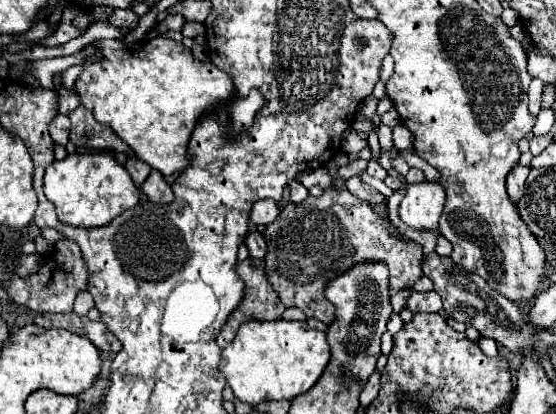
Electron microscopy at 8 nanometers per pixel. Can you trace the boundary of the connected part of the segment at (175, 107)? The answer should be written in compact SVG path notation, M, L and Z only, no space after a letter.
M156 37L152 41L140 41L140 43L122 43L118 39L100 39L98 41L98 55L104 59L98 63L88 65L76 79L76 93L86 109L90 109L96 117L96 121L110 125L112 131L128 143L134 153L148 163L152 169L160 171L162 175L172 175L174 171L184 171L190 165L188 155L188 141L198 125L200 117L204 113L210 113L214 109L227 108L232 126L229 128L229 136L235 137L248 131L256 113L266 105L262 93L258 89L252 89L246 97L238 97L232 85L232 79L226 71L214 67L208 61L198 61L188 47L182 43L174 43L172 39Z

